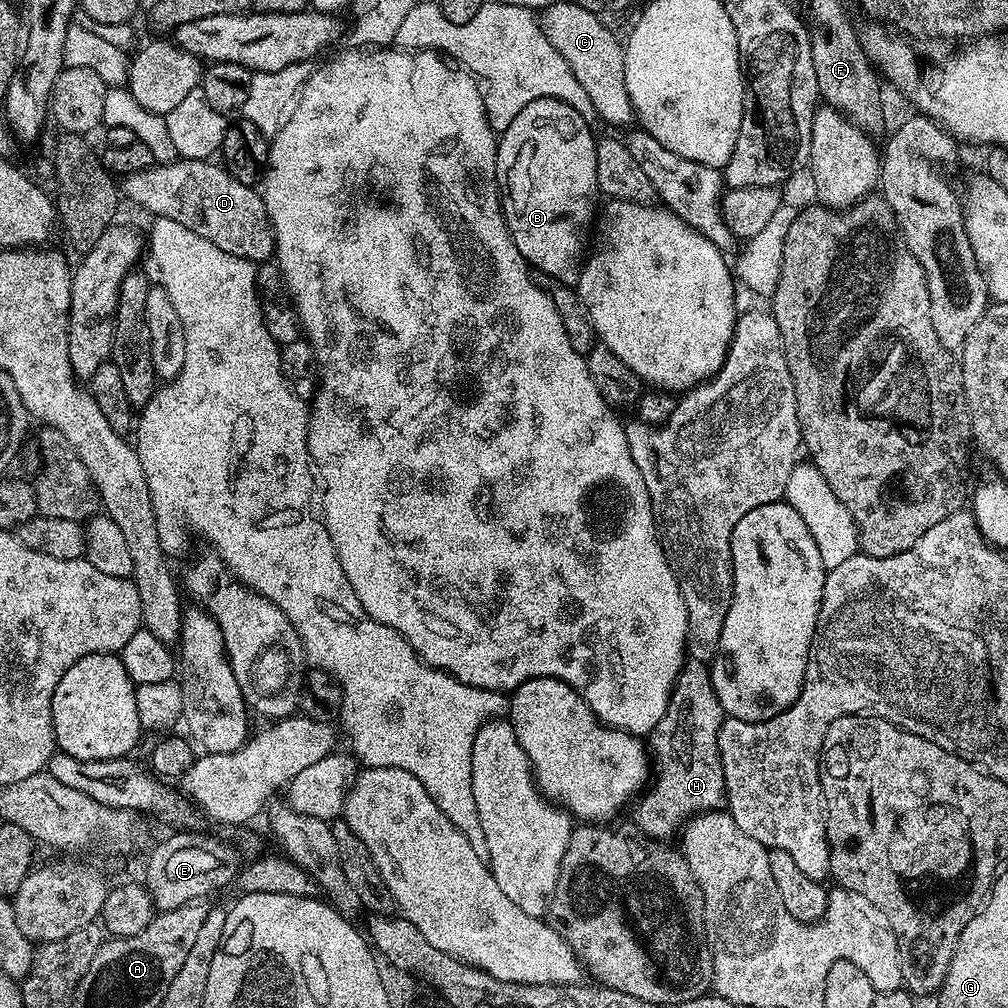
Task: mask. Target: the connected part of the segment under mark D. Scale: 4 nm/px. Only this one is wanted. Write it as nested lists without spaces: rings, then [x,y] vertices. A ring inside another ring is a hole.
[[[183,158],[168,163],[156,162],[151,168],[127,173],[122,180],[122,192],[123,195],[125,192],[130,201],[148,210],[150,215],[182,224],[194,234],[230,254],[233,259],[245,259],[252,264],[261,264],[275,255],[275,240],[271,234],[271,224],[268,223],[263,195],[253,185],[238,182],[219,163],[211,164],[208,160]]]

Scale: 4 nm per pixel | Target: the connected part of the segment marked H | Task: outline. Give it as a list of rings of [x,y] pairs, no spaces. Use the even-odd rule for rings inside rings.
[[[685,659],[674,682],[666,714],[662,714],[662,722],[658,722],[650,733],[650,764],[655,772],[654,779],[630,808],[631,823],[652,840],[671,841],[671,836],[673,839],[693,816],[717,811],[725,803],[724,775],[718,754],[718,730],[724,719],[718,694],[714,694],[709,665],[703,660]]]

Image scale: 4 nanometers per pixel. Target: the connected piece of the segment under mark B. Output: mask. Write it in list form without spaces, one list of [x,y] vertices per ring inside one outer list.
[[[538,98],[534,102],[526,102],[518,114],[506,126],[506,130],[499,133],[498,143],[496,146],[496,184],[500,188],[500,209],[504,211],[504,221],[510,230],[510,238],[514,238],[514,246],[518,246],[518,254],[522,254],[524,261],[531,266],[537,273],[545,272],[548,276],[553,276],[560,284],[579,285],[580,269],[586,259],[586,245],[590,240],[590,229],[598,216],[598,189],[596,186],[596,142],[597,137],[592,136],[593,125],[584,119],[574,106],[570,106],[561,100],[554,98]]]

